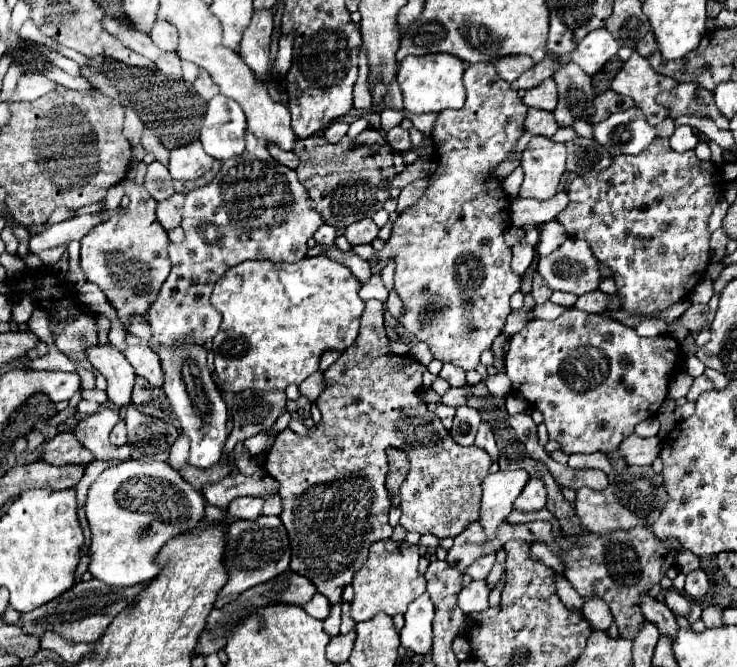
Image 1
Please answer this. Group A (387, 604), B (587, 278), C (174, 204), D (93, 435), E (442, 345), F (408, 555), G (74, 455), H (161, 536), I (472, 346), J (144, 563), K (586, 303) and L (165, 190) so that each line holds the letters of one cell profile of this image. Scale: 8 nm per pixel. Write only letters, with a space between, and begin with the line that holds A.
A F
B
C
D
E I
G
H J
K
L

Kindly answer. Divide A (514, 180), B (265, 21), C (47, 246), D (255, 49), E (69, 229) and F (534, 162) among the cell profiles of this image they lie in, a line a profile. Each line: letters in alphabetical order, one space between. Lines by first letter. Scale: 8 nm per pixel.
A
B D
C E
F

